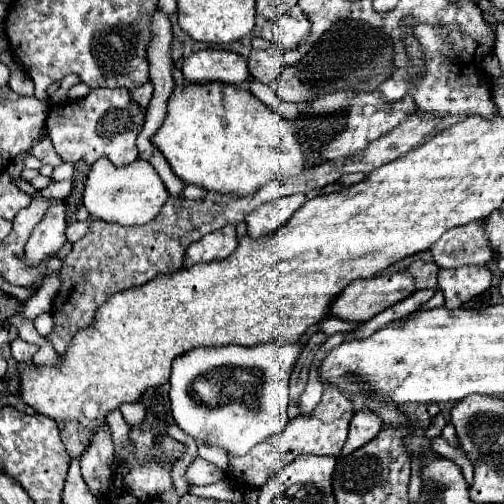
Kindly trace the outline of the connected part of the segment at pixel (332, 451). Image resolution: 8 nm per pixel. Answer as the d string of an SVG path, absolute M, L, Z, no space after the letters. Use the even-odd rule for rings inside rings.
M328 388L322 394L322 400L318 402L318 406L310 412L310 414L300 414L294 420L288 420L288 424L284 426L284 430L280 430L278 434L262 440L260 444L256 444L248 454L244 456L228 456L228 478L236 484L236 486L252 486L252 488L262 488L266 484L266 478L280 474L280 470L284 466L288 466L290 462L294 462L298 456L336 456L340 458L342 446L346 442L348 436L348 424L354 412L354 404L350 400L346 400L338 388Z

